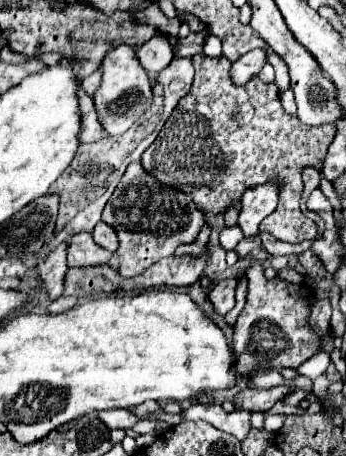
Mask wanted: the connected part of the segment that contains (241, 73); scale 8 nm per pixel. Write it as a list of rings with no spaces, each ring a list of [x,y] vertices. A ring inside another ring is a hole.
[[[250,50],[246,56],[242,56],[238,62],[232,64],[232,78],[234,82],[242,84],[242,82],[248,82],[250,76],[258,74],[262,70],[262,66],[266,64],[268,56],[266,56],[266,50]]]

